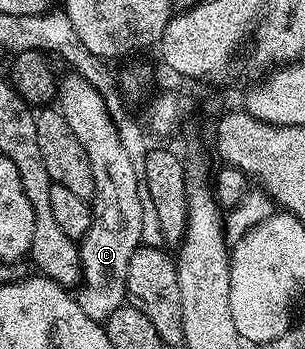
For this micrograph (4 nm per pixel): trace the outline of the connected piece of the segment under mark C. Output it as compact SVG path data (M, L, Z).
M67 75L58 82L57 108L65 123L69 123L69 131L77 135L77 143L85 147L93 171L92 219L89 231L78 242L81 284L77 289L77 300L89 319L103 323L127 301L125 275L129 271L129 259L141 248L141 199L137 196L137 183L141 178L133 171L132 160L106 111L105 99L85 79Z

